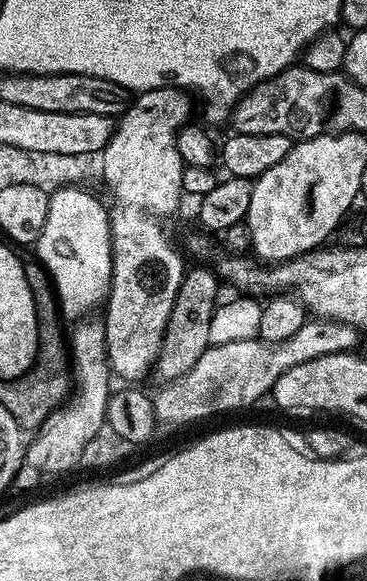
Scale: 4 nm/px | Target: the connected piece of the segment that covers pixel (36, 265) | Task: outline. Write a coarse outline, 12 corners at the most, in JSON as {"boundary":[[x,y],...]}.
{"boundary":[[19,248],[38,316],[34,431],[72,392],[54,280]]}

